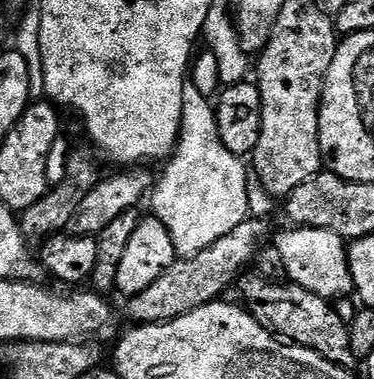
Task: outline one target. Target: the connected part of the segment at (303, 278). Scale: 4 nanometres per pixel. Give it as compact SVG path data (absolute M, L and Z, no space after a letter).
M298 226L273 238L275 248L284 259L288 279L303 289L330 300L350 297L354 293L351 268L348 266L347 244L343 237L320 228Z

